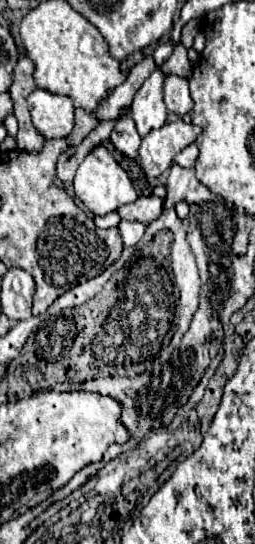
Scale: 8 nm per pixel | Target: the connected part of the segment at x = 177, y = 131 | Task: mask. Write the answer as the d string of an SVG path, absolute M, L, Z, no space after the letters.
M184 120L164 124L142 138L140 166L146 176L162 176L174 162L176 154L196 140L200 128Z

